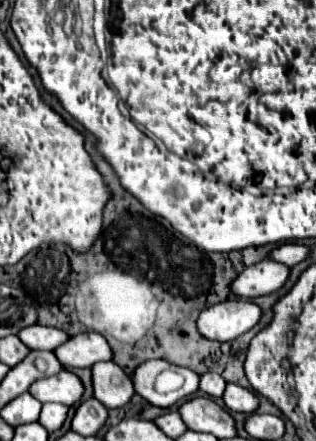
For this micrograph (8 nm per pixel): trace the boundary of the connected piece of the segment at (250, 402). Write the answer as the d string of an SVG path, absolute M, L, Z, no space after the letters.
M228 384L222 400L230 410L244 412L244 414L252 414L258 406L258 396L254 392L250 392L248 388L242 388L238 384Z

